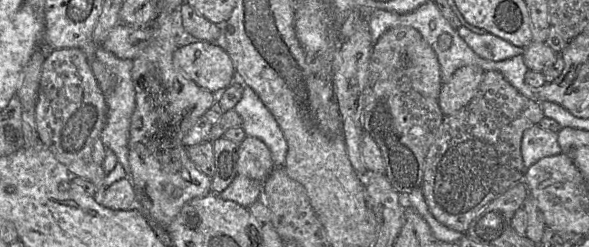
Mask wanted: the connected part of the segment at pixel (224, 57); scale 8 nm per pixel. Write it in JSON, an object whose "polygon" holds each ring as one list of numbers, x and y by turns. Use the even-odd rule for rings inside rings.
{"polygon":[[196,40,182,45,173,61,184,76,213,94,220,94,236,79,232,59,216,42]]}

